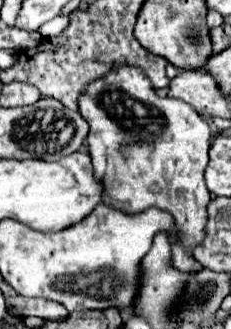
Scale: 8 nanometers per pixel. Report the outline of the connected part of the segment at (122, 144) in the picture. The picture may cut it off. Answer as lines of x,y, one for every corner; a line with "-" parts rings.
114,65
112,71
82,91
78,99
80,115
88,121
88,149
94,165
94,173
106,185
104,203
120,209
124,213
138,213
148,207
158,207
168,211
174,221
176,229
180,231
180,241
186,249
194,249
198,241
204,237
206,227
206,207
210,203
210,193
204,181
204,169
208,165
208,147
210,147
210,127
198,115
194,107
180,99
172,97
158,97
156,89
152,87
150,79
140,67
132,65

